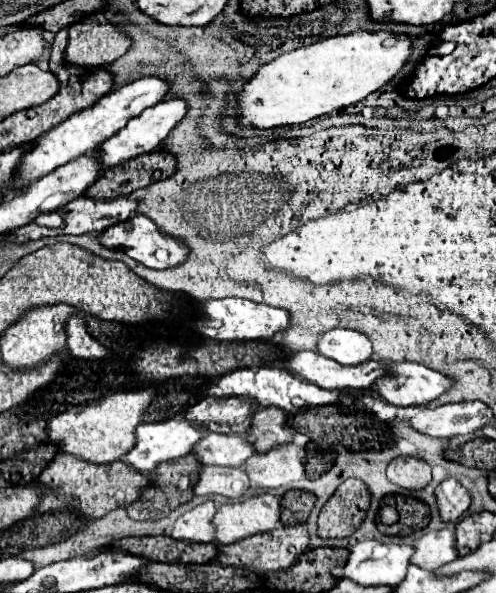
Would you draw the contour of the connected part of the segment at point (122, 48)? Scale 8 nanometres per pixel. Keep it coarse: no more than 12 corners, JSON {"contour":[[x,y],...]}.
{"contour":[[108,21],[74,23],[64,51],[68,65],[106,67],[130,39]]}

